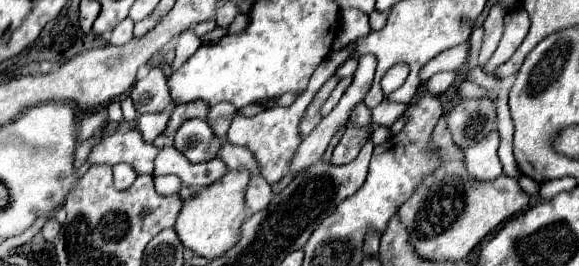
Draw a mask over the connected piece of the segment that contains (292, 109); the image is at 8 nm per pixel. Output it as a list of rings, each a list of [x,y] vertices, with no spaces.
[[[349,50],[331,52],[321,62],[321,66],[315,70],[315,74],[311,76],[311,82],[309,82],[307,90],[291,106],[287,106],[287,108],[281,108],[279,106],[279,108],[273,108],[273,110],[263,110],[263,112],[259,112],[253,118],[243,118],[241,114],[237,114],[233,118],[231,128],[229,128],[229,134],[227,134],[229,142],[231,144],[237,144],[237,146],[245,146],[245,148],[249,148],[255,154],[255,158],[257,158],[257,162],[261,166],[261,176],[267,182],[277,184],[287,174],[287,166],[291,166],[291,158],[295,156],[295,150],[299,148],[299,142],[303,142],[303,138],[299,138],[299,122],[301,122],[301,118],[305,114],[305,108],[313,100],[315,92],[335,74],[337,66],[349,58],[347,54],[349,54]]]

